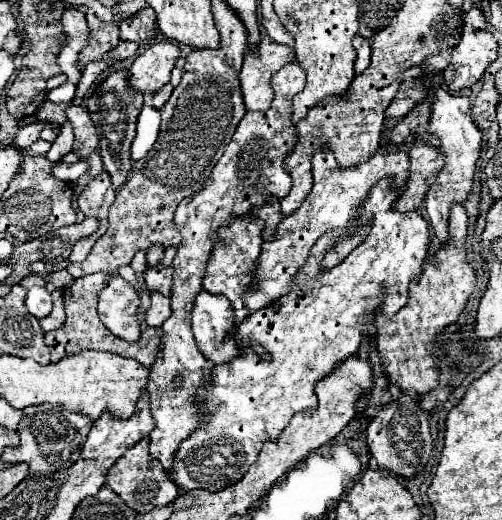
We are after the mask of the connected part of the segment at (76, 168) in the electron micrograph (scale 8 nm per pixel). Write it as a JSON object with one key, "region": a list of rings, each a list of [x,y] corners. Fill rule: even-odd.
{"region":[[[79,160],[79,162],[75,162],[75,164],[57,162],[57,164],[53,166],[53,172],[55,172],[61,180],[67,180],[67,182],[77,180],[77,178],[83,176],[87,170],[89,170],[89,164],[87,164],[85,160]]]}

